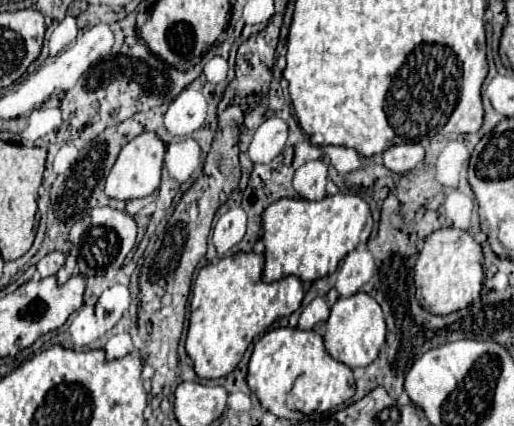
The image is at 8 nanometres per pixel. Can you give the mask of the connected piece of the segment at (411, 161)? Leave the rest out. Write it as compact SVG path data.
M395 144L383 152L383 166L391 172L405 174L421 164L425 158L425 150L421 144Z

